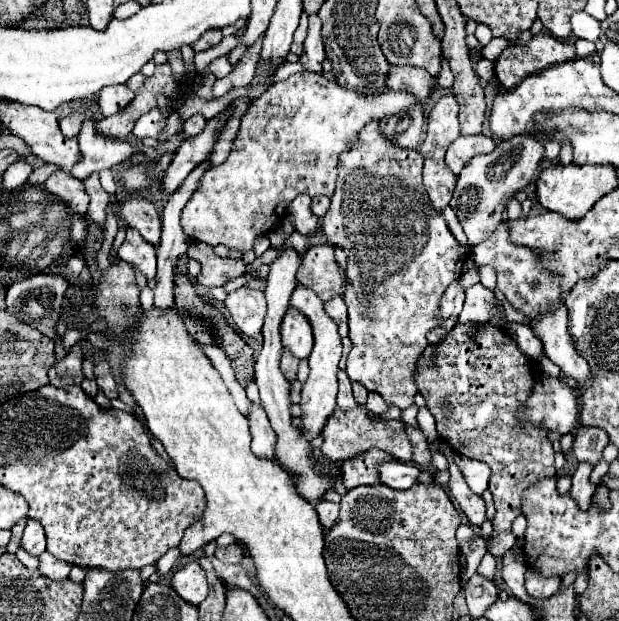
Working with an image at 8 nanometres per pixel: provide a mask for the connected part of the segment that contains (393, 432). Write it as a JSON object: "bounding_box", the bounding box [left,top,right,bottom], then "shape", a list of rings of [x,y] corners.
{"bounding_box":[321,406,411,462],"shape":[[[355,406],[353,410],[347,410],[347,412],[335,410],[323,428],[323,438],[325,440],[323,440],[321,452],[325,458],[333,462],[347,460],[347,456],[357,456],[359,452],[365,452],[367,448],[379,448],[401,462],[411,462],[411,442],[405,434],[405,424],[401,420],[373,422],[367,416],[365,406]]]}

